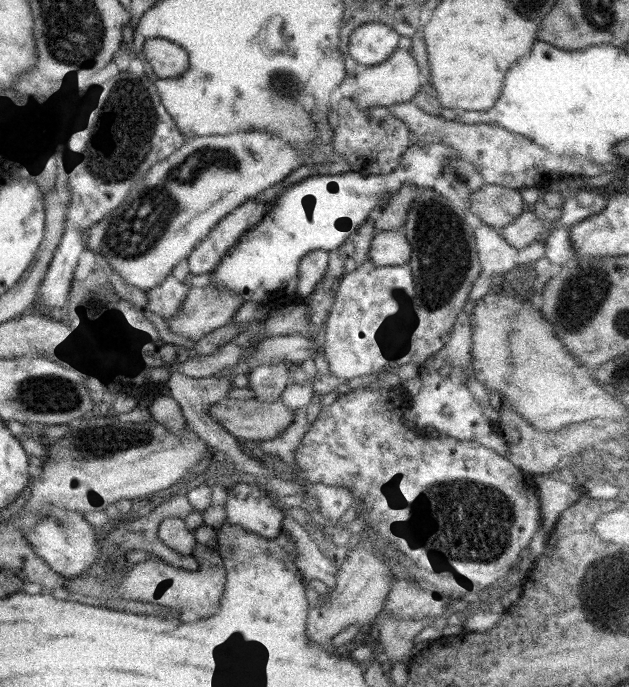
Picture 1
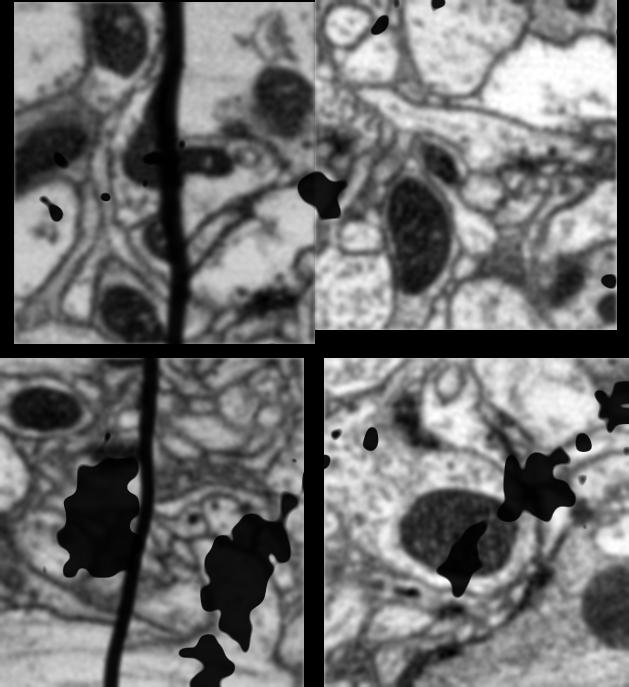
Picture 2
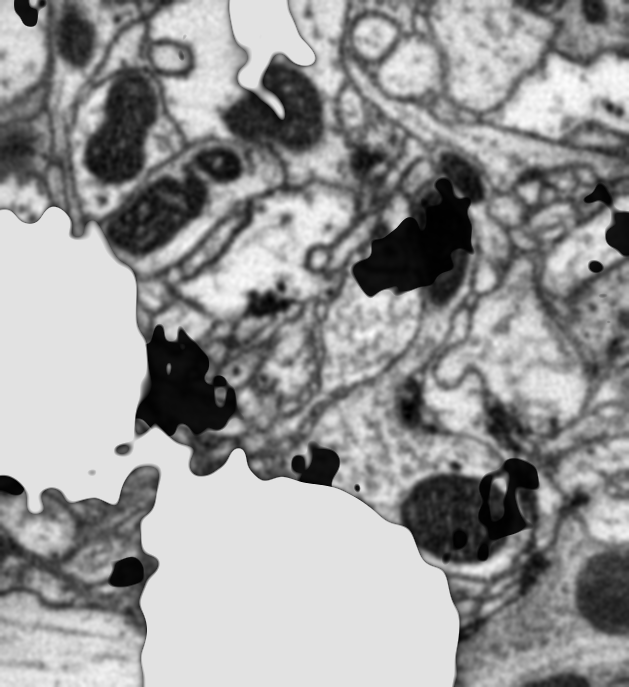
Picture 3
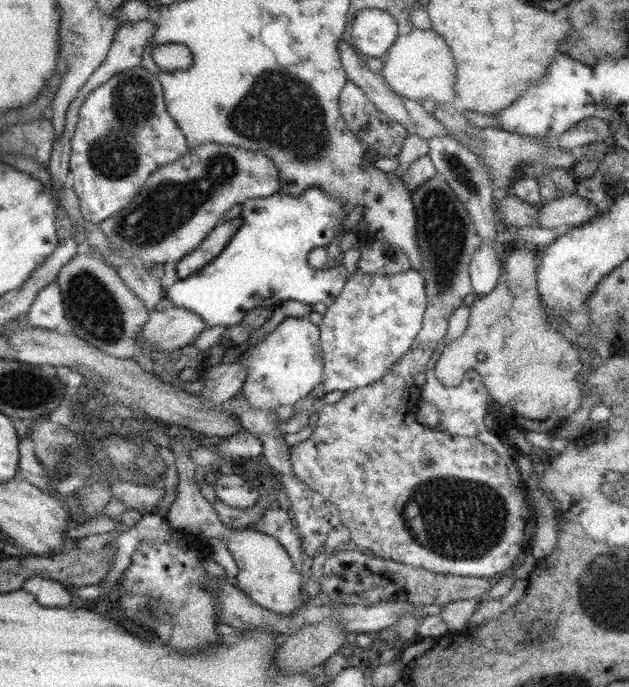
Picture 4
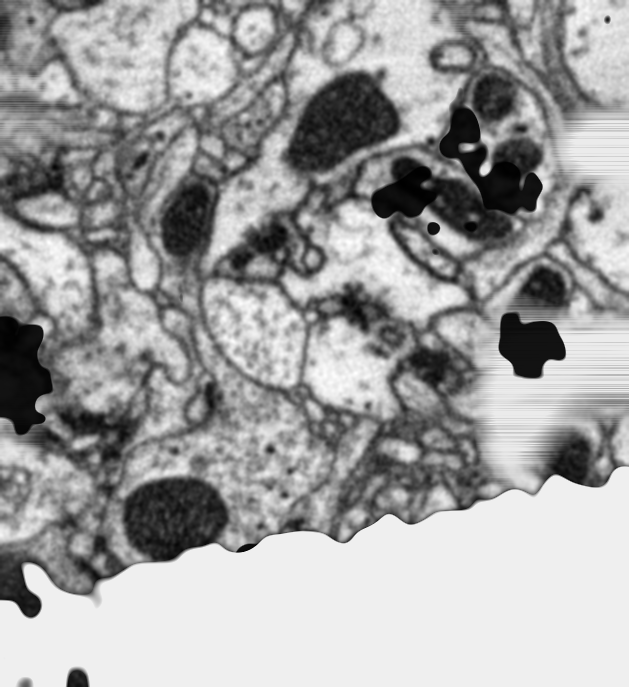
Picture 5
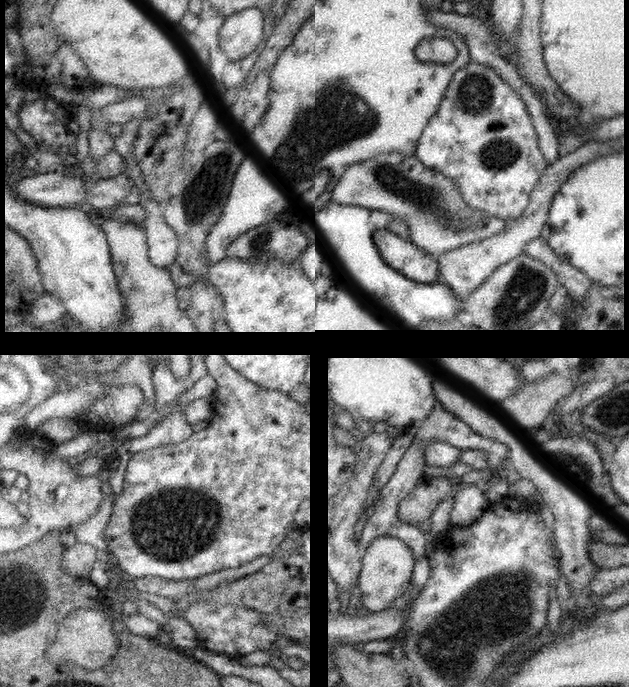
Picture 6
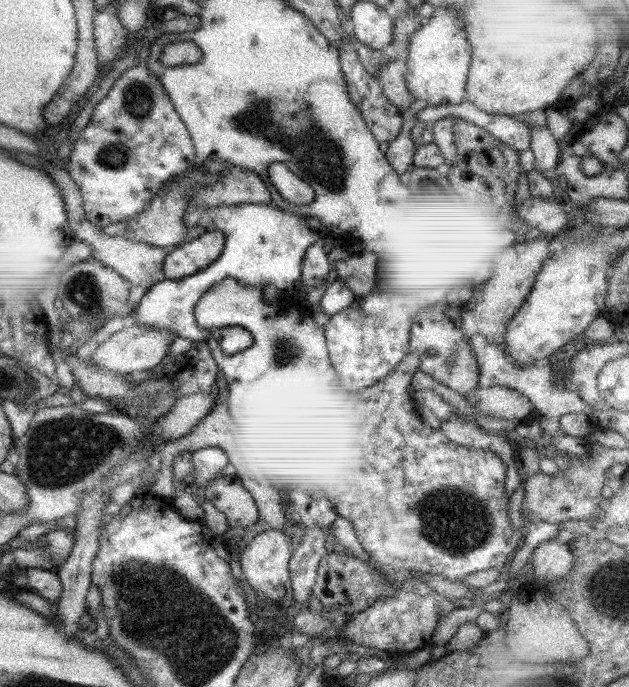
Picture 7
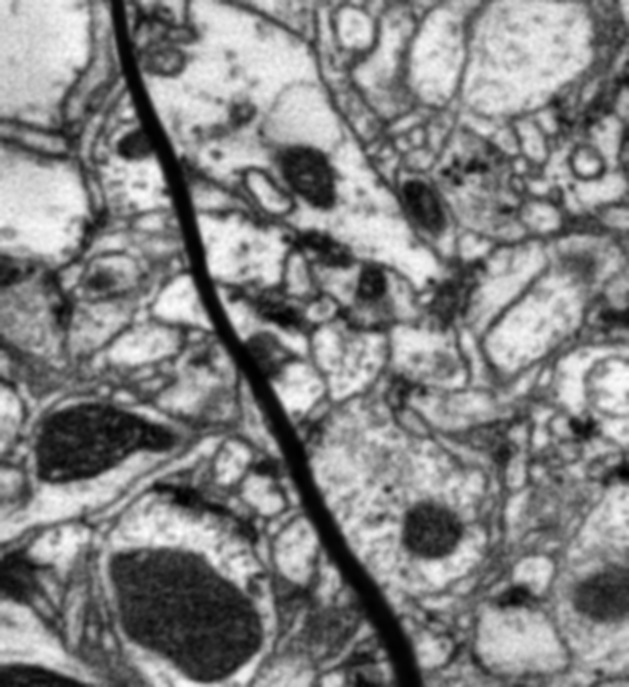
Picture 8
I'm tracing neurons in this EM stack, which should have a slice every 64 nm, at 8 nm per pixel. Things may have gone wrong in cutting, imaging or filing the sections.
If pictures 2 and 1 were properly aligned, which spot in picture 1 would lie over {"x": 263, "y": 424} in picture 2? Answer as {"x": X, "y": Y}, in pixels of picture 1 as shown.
{"x": 286, "y": 411}

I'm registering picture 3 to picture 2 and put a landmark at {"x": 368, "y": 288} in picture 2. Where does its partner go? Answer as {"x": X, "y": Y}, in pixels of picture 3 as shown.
{"x": 394, "y": 303}

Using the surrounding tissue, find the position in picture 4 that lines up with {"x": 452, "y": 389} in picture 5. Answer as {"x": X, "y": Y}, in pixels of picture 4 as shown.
{"x": 176, "y": 389}

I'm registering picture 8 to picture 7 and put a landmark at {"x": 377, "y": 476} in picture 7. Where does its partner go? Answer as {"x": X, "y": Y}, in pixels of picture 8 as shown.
{"x": 356, "y": 485}

